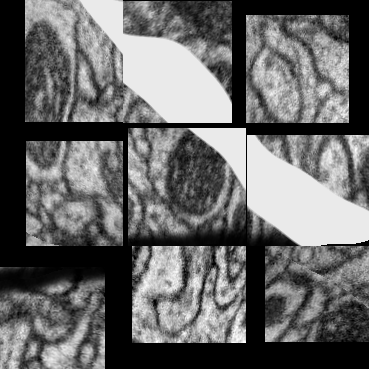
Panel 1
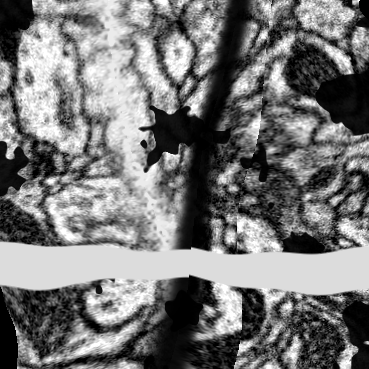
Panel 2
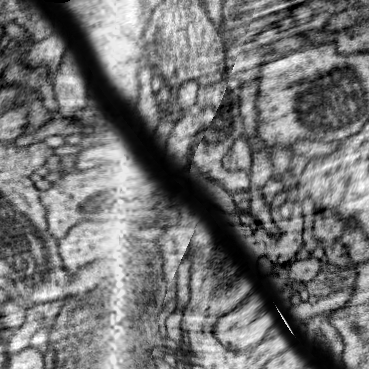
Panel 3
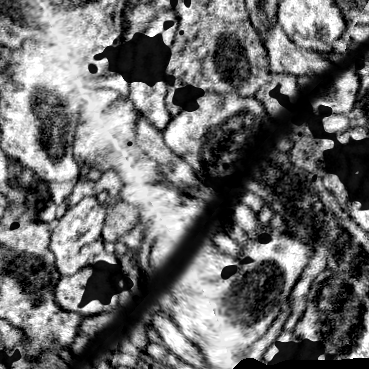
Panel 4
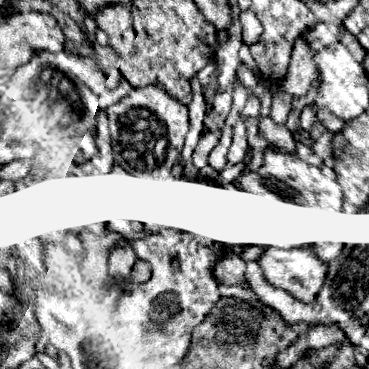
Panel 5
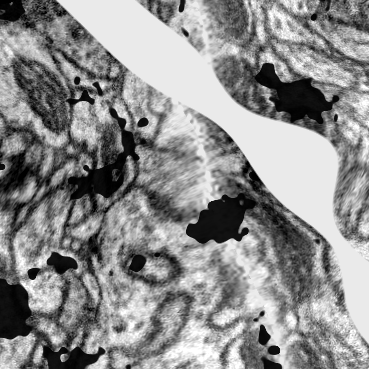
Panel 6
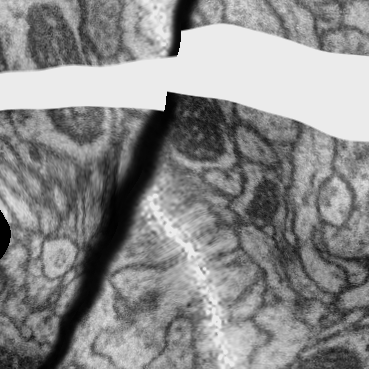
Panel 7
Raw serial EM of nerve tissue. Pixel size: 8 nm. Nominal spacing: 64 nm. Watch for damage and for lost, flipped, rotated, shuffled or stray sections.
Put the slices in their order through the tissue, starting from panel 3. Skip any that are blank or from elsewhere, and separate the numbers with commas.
3, 5, 2, 4, 6, 1, 7

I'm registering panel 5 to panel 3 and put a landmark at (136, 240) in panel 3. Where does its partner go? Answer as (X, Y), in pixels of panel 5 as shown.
(225, 292)

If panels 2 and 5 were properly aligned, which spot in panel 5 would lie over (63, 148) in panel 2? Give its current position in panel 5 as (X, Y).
(324, 129)

